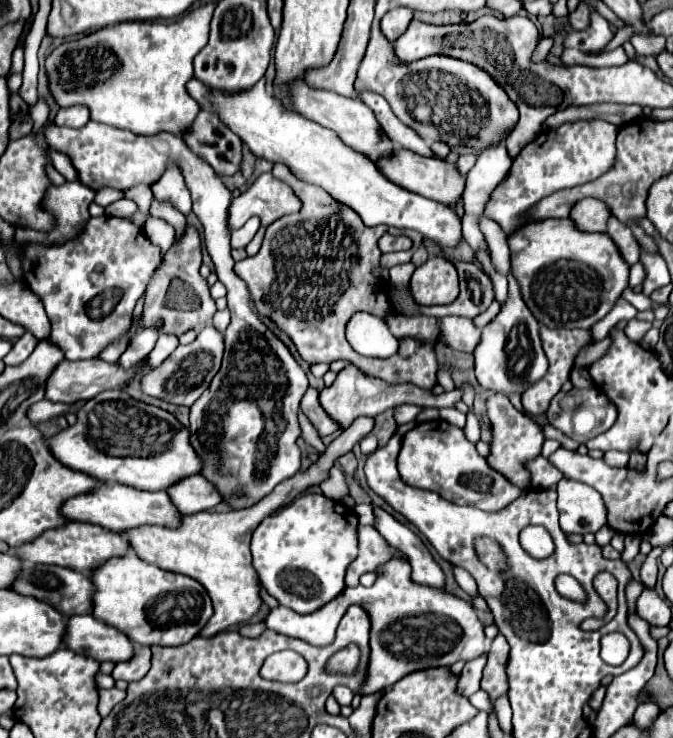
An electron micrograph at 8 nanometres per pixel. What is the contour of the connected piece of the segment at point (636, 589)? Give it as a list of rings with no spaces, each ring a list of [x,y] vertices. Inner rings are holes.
[[[629,579],[629,583],[625,585],[625,597],[627,597],[627,607],[629,607],[629,613],[635,611],[635,601],[637,601],[637,595],[643,591],[643,583],[637,581],[637,579]]]

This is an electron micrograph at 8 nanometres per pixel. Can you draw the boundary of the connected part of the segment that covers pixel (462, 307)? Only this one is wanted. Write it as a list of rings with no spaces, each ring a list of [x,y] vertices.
[[[451,261],[451,263],[459,273],[459,287],[461,287],[459,297],[449,305],[435,305],[435,307],[417,305],[415,315],[423,317],[459,315],[473,319],[491,305],[491,301],[495,299],[491,279],[475,263],[465,263],[465,261]]]

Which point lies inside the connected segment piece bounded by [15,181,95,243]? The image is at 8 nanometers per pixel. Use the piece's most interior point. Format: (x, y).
(69, 201)

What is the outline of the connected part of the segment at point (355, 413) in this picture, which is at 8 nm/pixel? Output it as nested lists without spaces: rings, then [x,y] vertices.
[[[349,365],[345,367],[335,383],[329,387],[329,389],[323,389],[319,393],[319,403],[323,405],[325,413],[341,427],[341,429],[347,429],[357,417],[361,415],[379,415],[391,407],[397,407],[397,405],[403,405],[403,403],[413,403],[413,405],[421,405],[421,407],[437,407],[437,409],[443,409],[443,407],[453,407],[455,401],[461,401],[461,395],[463,391],[461,389],[455,389],[451,393],[441,393],[441,395],[431,395],[431,391],[423,391],[415,385],[389,385],[389,383],[383,383],[381,379],[371,379],[369,375],[363,375],[363,371],[359,371],[355,365]]]

